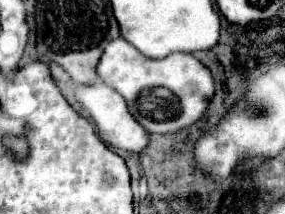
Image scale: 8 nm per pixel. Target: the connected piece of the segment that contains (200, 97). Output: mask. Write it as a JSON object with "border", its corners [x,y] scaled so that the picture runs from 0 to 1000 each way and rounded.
{"border":[[[407,173],[379,201],[337,332],[365,388],[400,407],[442,463],[456,528],[519,621],[611,621],[674,584],[709,547],[751,444],[737,332],[667,248],[604,248],[568,276],[519,276],[435,173]]]}

